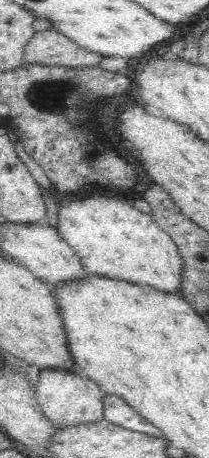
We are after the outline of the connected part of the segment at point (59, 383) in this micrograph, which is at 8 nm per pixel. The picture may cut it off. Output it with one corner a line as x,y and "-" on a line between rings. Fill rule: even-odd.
61,368
44,369
39,372
39,379
33,388
45,417
49,418
55,427
64,428
104,418
102,399
105,394
94,381
82,377
81,372

